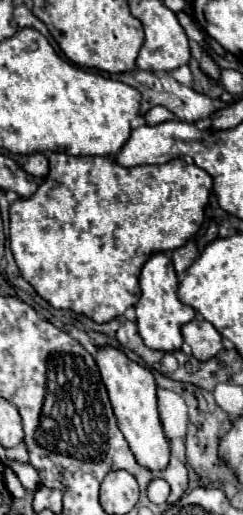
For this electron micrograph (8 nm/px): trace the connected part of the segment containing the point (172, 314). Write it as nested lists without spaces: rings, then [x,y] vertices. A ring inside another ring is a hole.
[[[154,253],[146,265],[142,267],[142,275],[140,275],[140,301],[136,305],[136,325],[138,325],[138,333],[144,339],[144,343],[150,349],[156,351],[178,351],[182,341],[182,325],[186,325],[188,321],[192,321],[196,317],[196,311],[192,307],[186,307],[184,303],[178,301],[178,279],[176,279],[176,271],[172,267],[172,261],[166,253]]]

